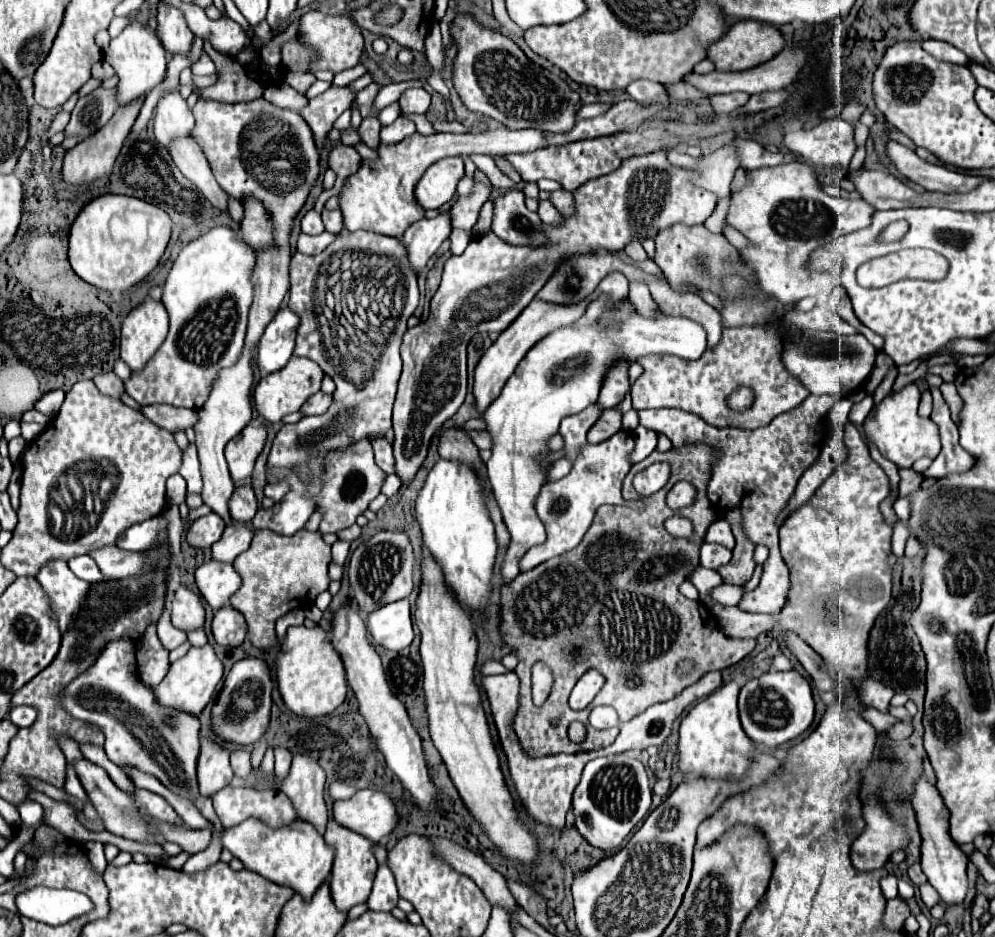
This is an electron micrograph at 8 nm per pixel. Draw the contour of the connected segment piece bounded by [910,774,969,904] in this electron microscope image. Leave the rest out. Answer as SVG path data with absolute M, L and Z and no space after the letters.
M920 774L920 778L914 782L914 792L910 798L910 804L916 812L916 822L918 822L918 830L922 836L922 846L920 846L920 864L922 864L922 872L926 874L928 882L938 890L938 894L942 896L942 900L948 904L958 904L964 900L966 890L968 890L968 878L966 878L966 864L968 864L968 856L958 848L958 844L952 840L950 836L950 810L946 808L938 788L934 784L930 784L930 780L926 778L926 774Z

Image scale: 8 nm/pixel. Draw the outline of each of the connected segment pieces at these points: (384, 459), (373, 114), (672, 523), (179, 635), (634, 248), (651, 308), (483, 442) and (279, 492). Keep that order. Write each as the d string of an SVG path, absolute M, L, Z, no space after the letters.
M376 436L376 438L372 440L372 446L374 446L374 458L376 458L376 464L378 464L386 474L392 474L392 472L394 472L392 444L390 444L384 436Z
M372 82L356 94L356 106L358 106L358 112L362 118L378 118L378 110L374 110L374 98L380 88L382 88L382 84Z
M672 516L672 518L668 518L666 522L664 522L664 528L672 534L672 536L676 536L676 538L690 538L692 536L692 522L688 520L688 518L684 518L684 516Z
M168 590L166 594L166 606L164 606L164 614L162 614L162 620L158 622L158 638L160 638L160 642L162 642L162 646L164 646L166 650L174 650L174 648L178 648L182 642L186 642L186 634L184 634L182 630L174 628L172 622L170 622L173 597L174 592Z
M630 242L630 244L624 248L624 252L626 252L626 256L628 256L630 260L634 260L634 262L644 262L644 260L648 258L640 242Z
M642 282L630 284L630 296L628 296L628 298L630 298L630 302L634 304L634 308L636 308L644 318L656 316L658 306L656 306L656 302L652 300L646 284L642 284Z
M468 430L466 433L470 436L479 450L492 449L493 441L487 431Z
M280 482L280 484L268 484L266 490L264 490L264 494L266 494L268 498L272 498L274 502L282 500L286 492L290 492L290 490L288 490L288 484L284 484L284 482Z

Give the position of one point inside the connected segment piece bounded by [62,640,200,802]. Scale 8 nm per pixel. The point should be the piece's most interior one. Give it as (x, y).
(141, 734)

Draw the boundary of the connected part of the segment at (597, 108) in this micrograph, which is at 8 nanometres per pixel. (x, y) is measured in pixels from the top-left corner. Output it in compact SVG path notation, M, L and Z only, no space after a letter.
M598 102L598 104L588 104L588 106L582 106L580 108L580 112L577 114L577 119L594 118L594 116L598 116L598 114L604 114L604 112L606 112L610 106L612 106L612 104L602 104L602 102Z

